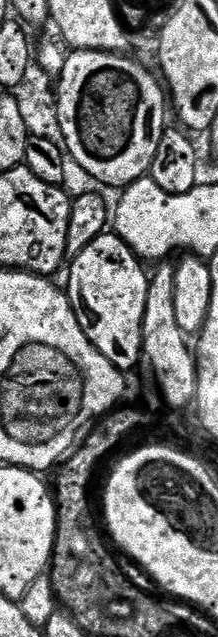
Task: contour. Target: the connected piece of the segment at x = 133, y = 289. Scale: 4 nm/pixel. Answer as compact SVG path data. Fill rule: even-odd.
M113 231L102 233L70 262L70 282L64 285L76 319L88 339L118 369L139 368L142 359L144 303L148 303L150 278L143 262L124 239Z

